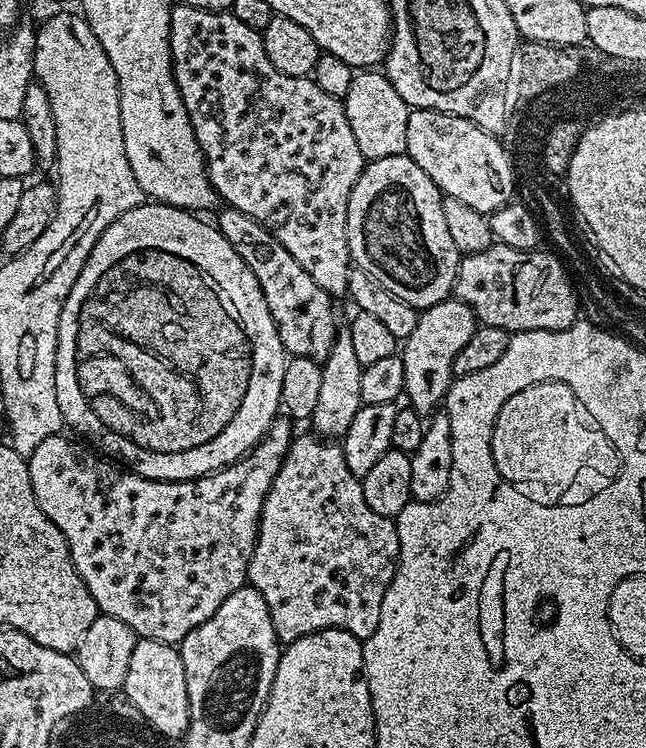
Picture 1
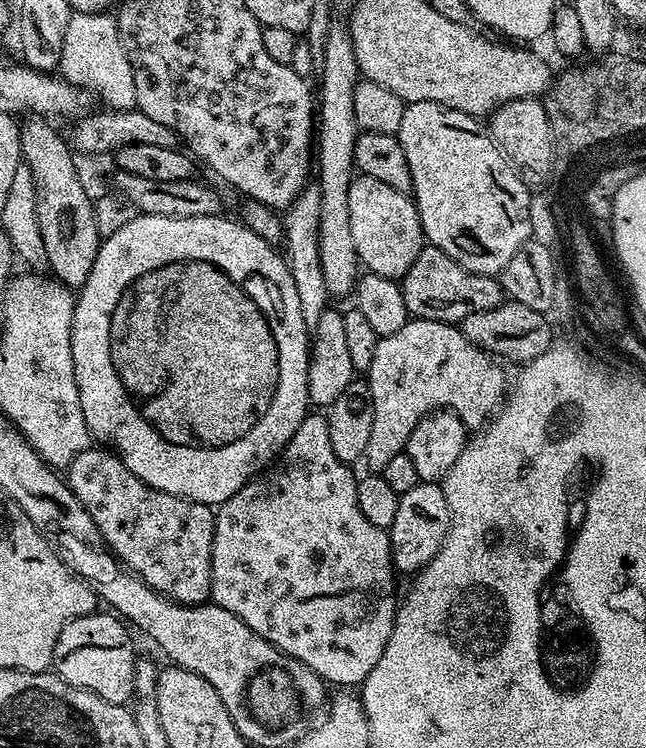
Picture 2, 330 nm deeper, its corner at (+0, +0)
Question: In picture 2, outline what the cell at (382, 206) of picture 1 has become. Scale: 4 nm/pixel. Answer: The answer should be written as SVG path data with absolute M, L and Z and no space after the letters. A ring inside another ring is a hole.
M357 175L350 186L350 235L354 237L357 261L367 271L382 274L382 278L390 278L397 282L404 279L406 270L410 270L410 266L414 266L414 258L418 258L426 243L413 197L386 186L386 182L378 182L378 178L362 175Z

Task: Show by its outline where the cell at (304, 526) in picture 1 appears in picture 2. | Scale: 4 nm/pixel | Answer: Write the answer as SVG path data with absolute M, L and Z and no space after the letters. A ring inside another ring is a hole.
M309 414L298 426L298 430L290 438L290 442L280 451L279 456L258 476L253 476L247 484L243 484L230 499L215 509L216 525L214 526L214 542L212 543L212 595L211 603L222 610L230 610L254 634L266 638L282 654L310 666L314 674L322 677L325 685L356 684L363 685L364 679L378 666L378 658L382 658L382 650L386 650L386 642L390 642L390 634L394 630L394 622L398 613L398 595L396 596L396 565L392 563L392 537L387 531L374 522L366 519L358 506L357 477L340 461L337 445L330 434L330 426L323 415Z

